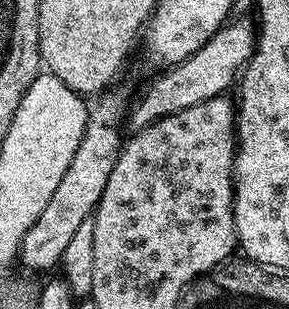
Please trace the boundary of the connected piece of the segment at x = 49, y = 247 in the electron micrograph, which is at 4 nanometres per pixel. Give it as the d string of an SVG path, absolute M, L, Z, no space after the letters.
M104 92L96 100L100 101L90 106L81 147L77 147L73 163L69 163L69 171L65 171L65 179L57 183L57 191L53 191L49 203L45 203L45 211L41 211L37 223L33 223L29 231L25 231L23 245L19 248L19 261L25 268L51 269L54 265L56 268L63 260L65 247L69 247L73 235L77 235L77 230L81 228L81 223L92 220L125 140L124 134L119 134L119 128L125 125L129 101L115 92Z

